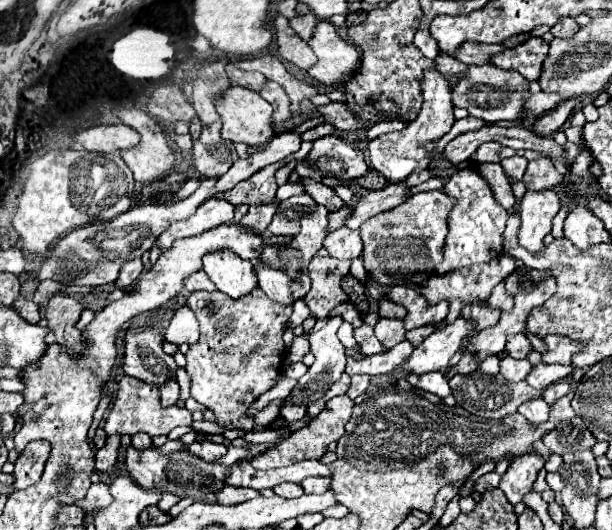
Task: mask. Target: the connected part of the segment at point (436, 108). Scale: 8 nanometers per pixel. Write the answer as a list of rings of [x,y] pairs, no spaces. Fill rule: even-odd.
[[[424,71],[422,97],[424,97],[422,109],[420,109],[418,117],[408,123],[406,129],[380,135],[380,137],[376,137],[376,139],[372,139],[368,143],[370,167],[374,171],[378,171],[380,175],[384,175],[388,183],[404,181],[410,173],[428,169],[428,165],[432,161],[432,153],[428,153],[426,145],[428,143],[436,143],[438,139],[442,139],[450,131],[450,127],[454,123],[454,115],[452,115],[452,107],[454,105],[452,105],[448,81],[438,71]]]

